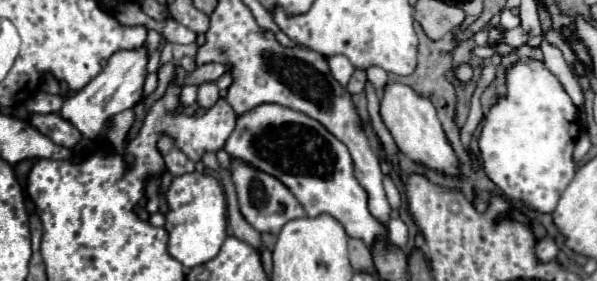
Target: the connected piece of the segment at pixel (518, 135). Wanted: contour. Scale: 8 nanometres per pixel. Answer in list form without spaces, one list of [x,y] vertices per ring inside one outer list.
[[[540,60],[518,62],[506,78],[508,98],[492,106],[480,134],[482,170],[506,198],[522,200],[540,212],[554,212],[560,194],[576,174],[572,152],[578,140],[578,108]]]

